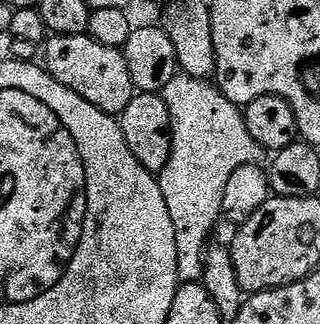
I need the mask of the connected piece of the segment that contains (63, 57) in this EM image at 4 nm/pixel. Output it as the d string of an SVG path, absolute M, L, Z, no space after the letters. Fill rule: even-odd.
M50 34L43 44L43 66L59 85L67 85L71 93L79 93L83 101L95 105L108 115L119 117L131 105L135 88L131 81L131 69L127 69L127 57L120 47L103 45L88 35Z

